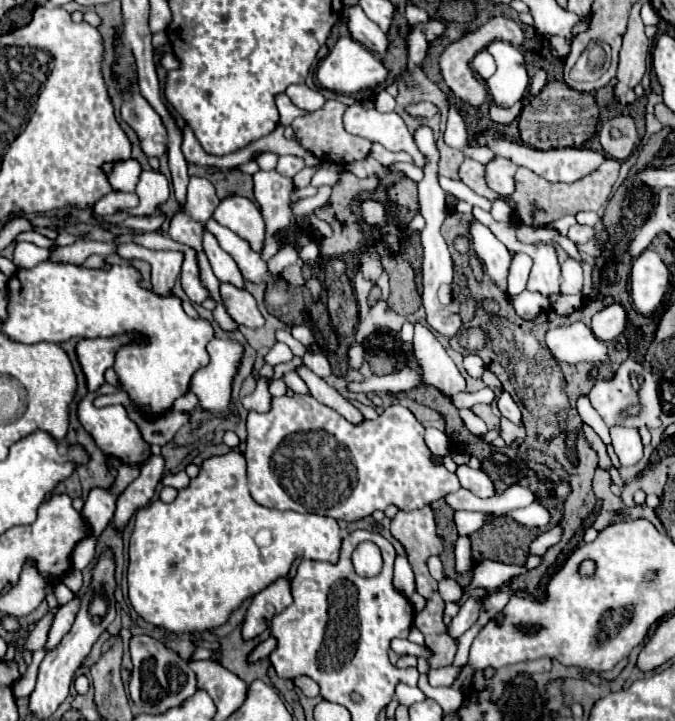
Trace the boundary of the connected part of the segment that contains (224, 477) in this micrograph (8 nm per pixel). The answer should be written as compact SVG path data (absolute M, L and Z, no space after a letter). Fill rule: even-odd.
M229 451L225 455L213 455L203 461L201 471L191 479L189 487L179 489L173 503L153 501L137 511L135 529L129 539L129 601L137 615L175 635L195 635L227 623L229 615L249 597L265 589L279 577L289 573L295 559L307 557L317 561L339 559L339 525L331 517L303 515L295 511L267 509L253 501L247 487L245 457L239 451Z

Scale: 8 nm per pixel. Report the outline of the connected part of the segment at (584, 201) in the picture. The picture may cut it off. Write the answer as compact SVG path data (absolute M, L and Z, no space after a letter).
M607 157L599 165L599 171L593 171L591 175L585 175L583 179L579 179L575 183L551 183L535 173L531 173L529 169L519 167L515 173L515 191L509 195L509 199L515 205L519 205L519 209L515 211L517 223L537 229L537 227L549 225L551 221L561 219L567 213L575 215L579 211L597 211L609 201L611 187L615 183L617 175L619 175L619 161L615 161L611 157Z

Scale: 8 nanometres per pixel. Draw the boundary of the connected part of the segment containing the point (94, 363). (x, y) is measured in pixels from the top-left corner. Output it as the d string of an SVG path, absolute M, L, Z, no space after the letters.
M129 335L113 337L113 339L81 339L75 347L77 351L77 361L83 369L85 381L87 381L87 391L97 391L101 383L105 383L103 373L105 369L113 367L113 357L115 351L129 341Z

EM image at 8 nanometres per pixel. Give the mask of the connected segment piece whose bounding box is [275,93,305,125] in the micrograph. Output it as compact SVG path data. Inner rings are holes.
M285 93L275 95L275 103L277 103L277 111L281 113L281 115L279 115L279 117L281 117L281 125L291 125L291 121L293 121L295 117L305 115L305 111L299 109L299 107L295 107Z

